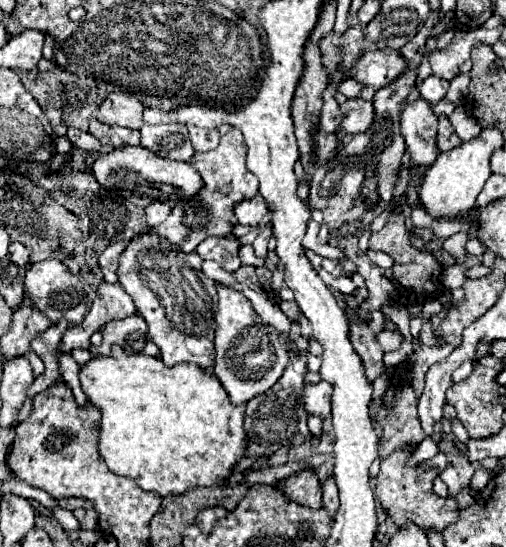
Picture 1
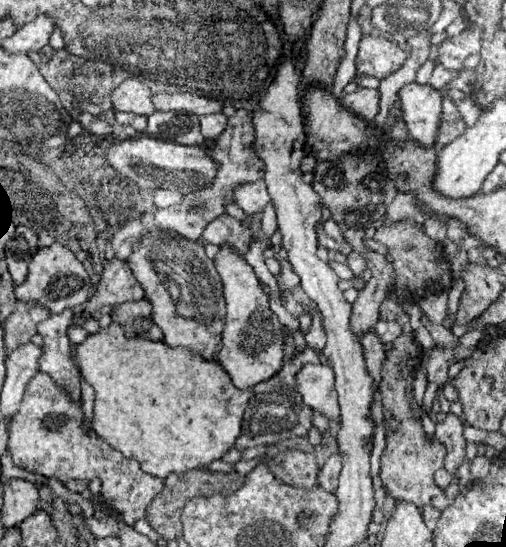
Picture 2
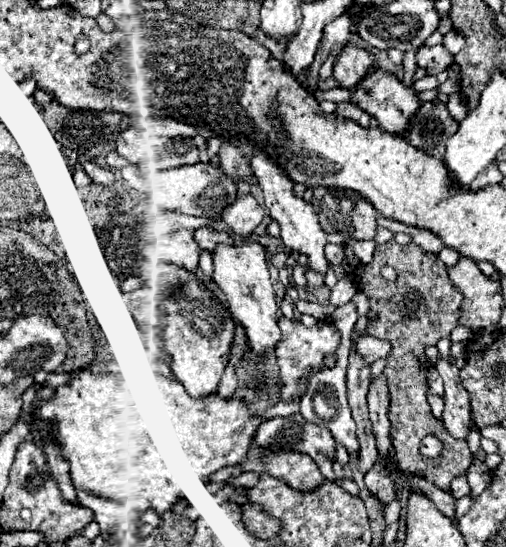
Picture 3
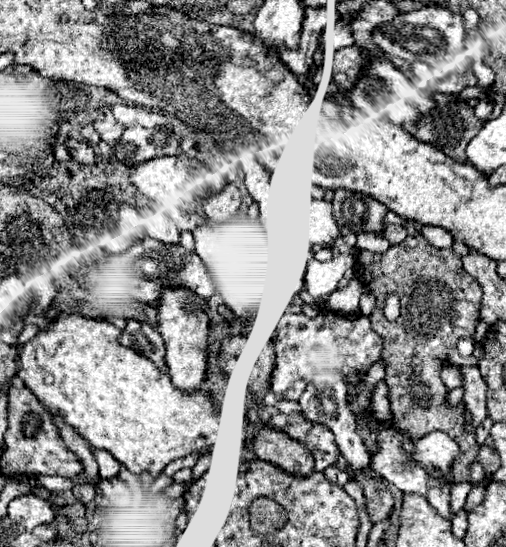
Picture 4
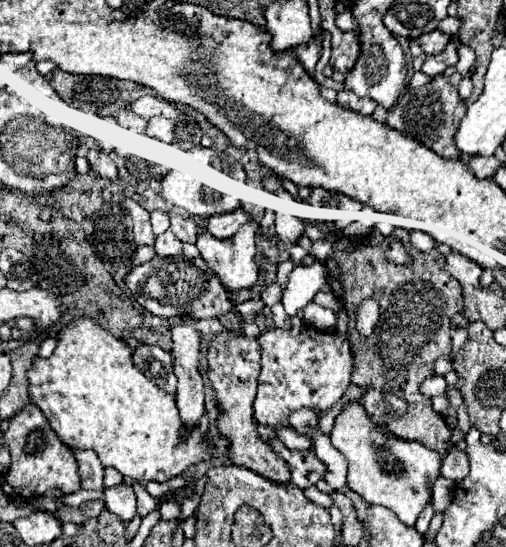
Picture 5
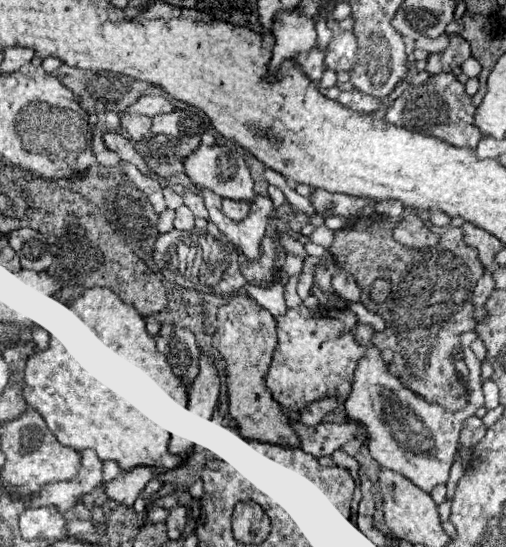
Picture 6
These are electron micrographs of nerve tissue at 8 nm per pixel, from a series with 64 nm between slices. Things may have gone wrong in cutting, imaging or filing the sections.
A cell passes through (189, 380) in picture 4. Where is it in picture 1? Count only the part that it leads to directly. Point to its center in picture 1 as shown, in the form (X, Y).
(178, 301)

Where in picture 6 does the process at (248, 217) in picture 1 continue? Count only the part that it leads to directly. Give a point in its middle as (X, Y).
(235, 211)

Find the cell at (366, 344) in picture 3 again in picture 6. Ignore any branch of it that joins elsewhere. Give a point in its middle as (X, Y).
(314, 358)

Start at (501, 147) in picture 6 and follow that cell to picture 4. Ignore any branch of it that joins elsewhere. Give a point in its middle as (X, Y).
(505, 175)

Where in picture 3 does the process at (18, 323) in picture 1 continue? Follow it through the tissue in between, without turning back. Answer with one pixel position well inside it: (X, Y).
(4, 414)

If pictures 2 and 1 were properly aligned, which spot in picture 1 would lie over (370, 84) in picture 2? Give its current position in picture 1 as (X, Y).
(362, 95)

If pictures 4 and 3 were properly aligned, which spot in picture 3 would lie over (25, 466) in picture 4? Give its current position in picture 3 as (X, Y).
(22, 520)

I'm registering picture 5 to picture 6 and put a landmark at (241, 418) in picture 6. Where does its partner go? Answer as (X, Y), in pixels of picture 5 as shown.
(228, 441)

